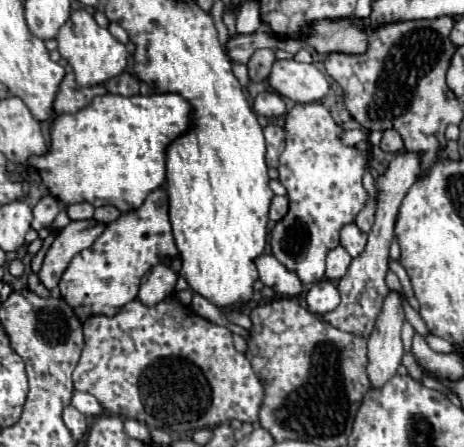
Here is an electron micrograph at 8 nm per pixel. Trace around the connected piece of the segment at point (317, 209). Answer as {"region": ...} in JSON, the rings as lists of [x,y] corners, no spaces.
{"region":[[[321,103],[297,105],[285,115],[287,147],[279,159],[279,181],[287,189],[289,213],[271,231],[271,249],[273,255],[285,267],[289,267],[289,271],[297,273],[303,283],[317,283],[325,277],[325,257],[339,245],[341,229],[349,223],[355,223],[355,215],[369,203],[369,193],[363,187],[363,175],[371,169],[369,159],[373,157],[373,151],[359,149],[355,145],[343,145],[343,131],[345,129],[333,121],[331,113]]]}

